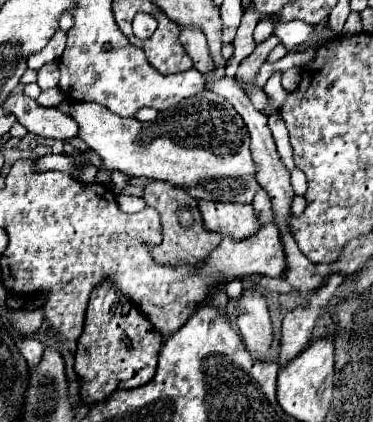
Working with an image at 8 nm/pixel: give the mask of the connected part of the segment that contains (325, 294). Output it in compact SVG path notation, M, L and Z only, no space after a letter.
M332 274L326 280L326 286L318 288L314 294L310 294L306 306L294 308L288 312L288 316L282 322L282 338L280 338L280 366L288 364L292 358L296 358L302 348L310 340L310 332L314 328L314 322L320 314L320 308L332 298L332 294L338 290L338 286L344 284L344 276Z

